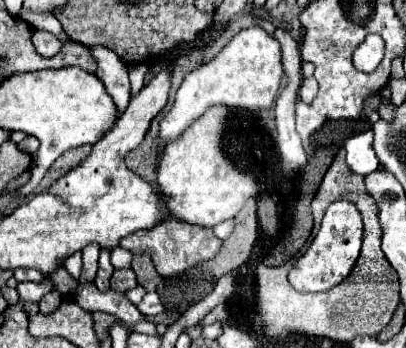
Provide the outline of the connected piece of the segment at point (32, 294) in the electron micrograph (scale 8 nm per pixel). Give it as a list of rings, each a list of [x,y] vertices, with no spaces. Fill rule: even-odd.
[[[44,275],[44,281],[42,283],[18,283],[18,293],[22,299],[28,299],[28,301],[40,301],[44,297],[44,293],[52,291],[54,285],[50,281],[50,275]]]

